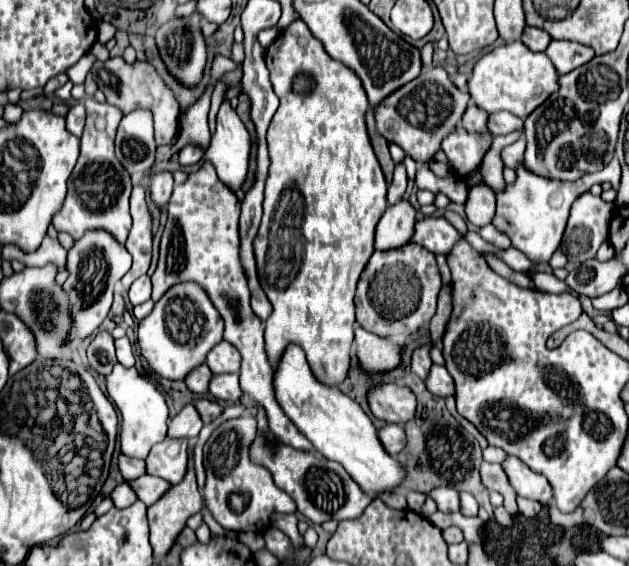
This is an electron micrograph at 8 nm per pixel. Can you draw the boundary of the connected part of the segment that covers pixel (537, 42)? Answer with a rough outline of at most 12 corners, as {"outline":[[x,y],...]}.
{"outline":[[531,28],[521,38],[531,50],[547,50],[551,36]]}

